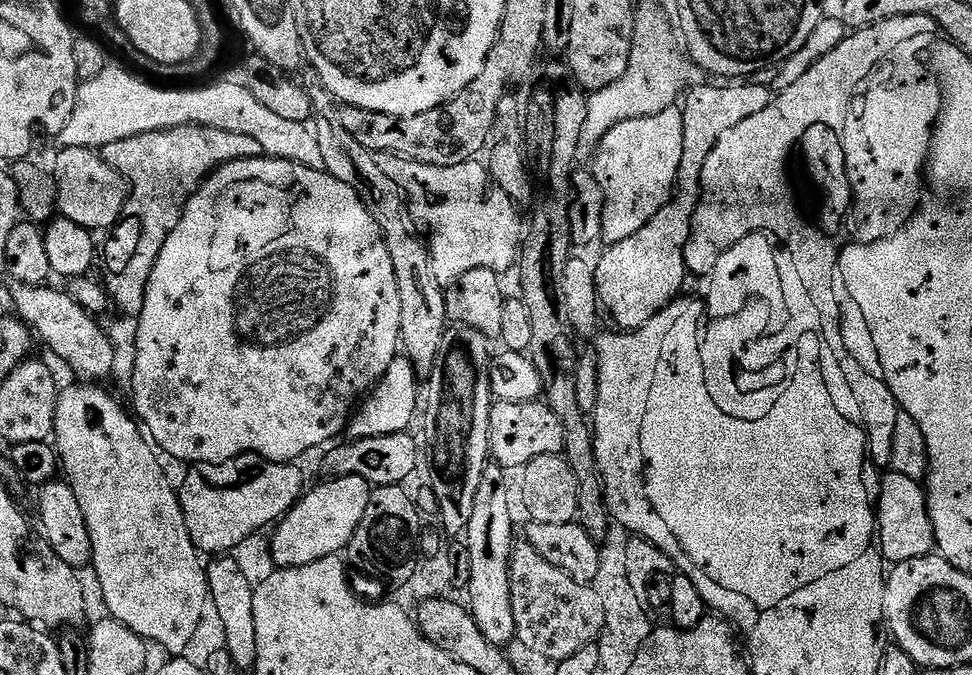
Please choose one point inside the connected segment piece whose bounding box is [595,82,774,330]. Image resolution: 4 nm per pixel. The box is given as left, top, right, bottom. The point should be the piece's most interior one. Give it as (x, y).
(636, 279)

